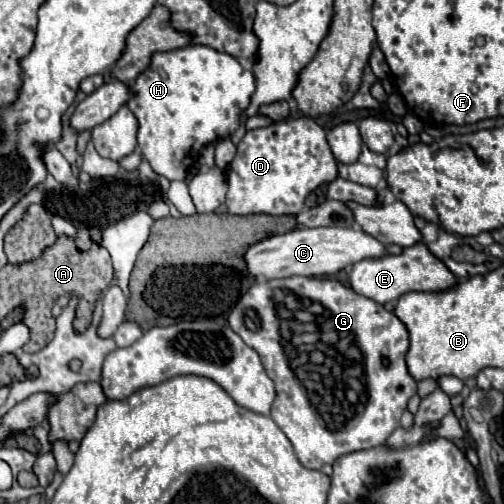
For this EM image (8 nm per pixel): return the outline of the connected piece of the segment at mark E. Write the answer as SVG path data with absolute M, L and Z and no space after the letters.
M415 243L411 247L405 247L401 255L383 255L381 259L365 259L353 265L351 271L351 287L355 293L365 295L377 303L387 303L399 299L403 293L409 291L447 291L447 287L453 287L457 283L455 275L427 251L425 243Z

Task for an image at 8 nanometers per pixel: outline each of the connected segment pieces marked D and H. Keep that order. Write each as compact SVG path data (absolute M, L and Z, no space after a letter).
M297 117L247 131L227 169L227 211L233 215L297 215L311 191L339 177L325 131L309 117Z
M187 45L175 51L157 51L129 91L133 97L127 107L139 121L137 143L143 157L155 173L169 181L185 181L199 151L237 129L239 115L255 91L255 77L227 53L205 45Z

